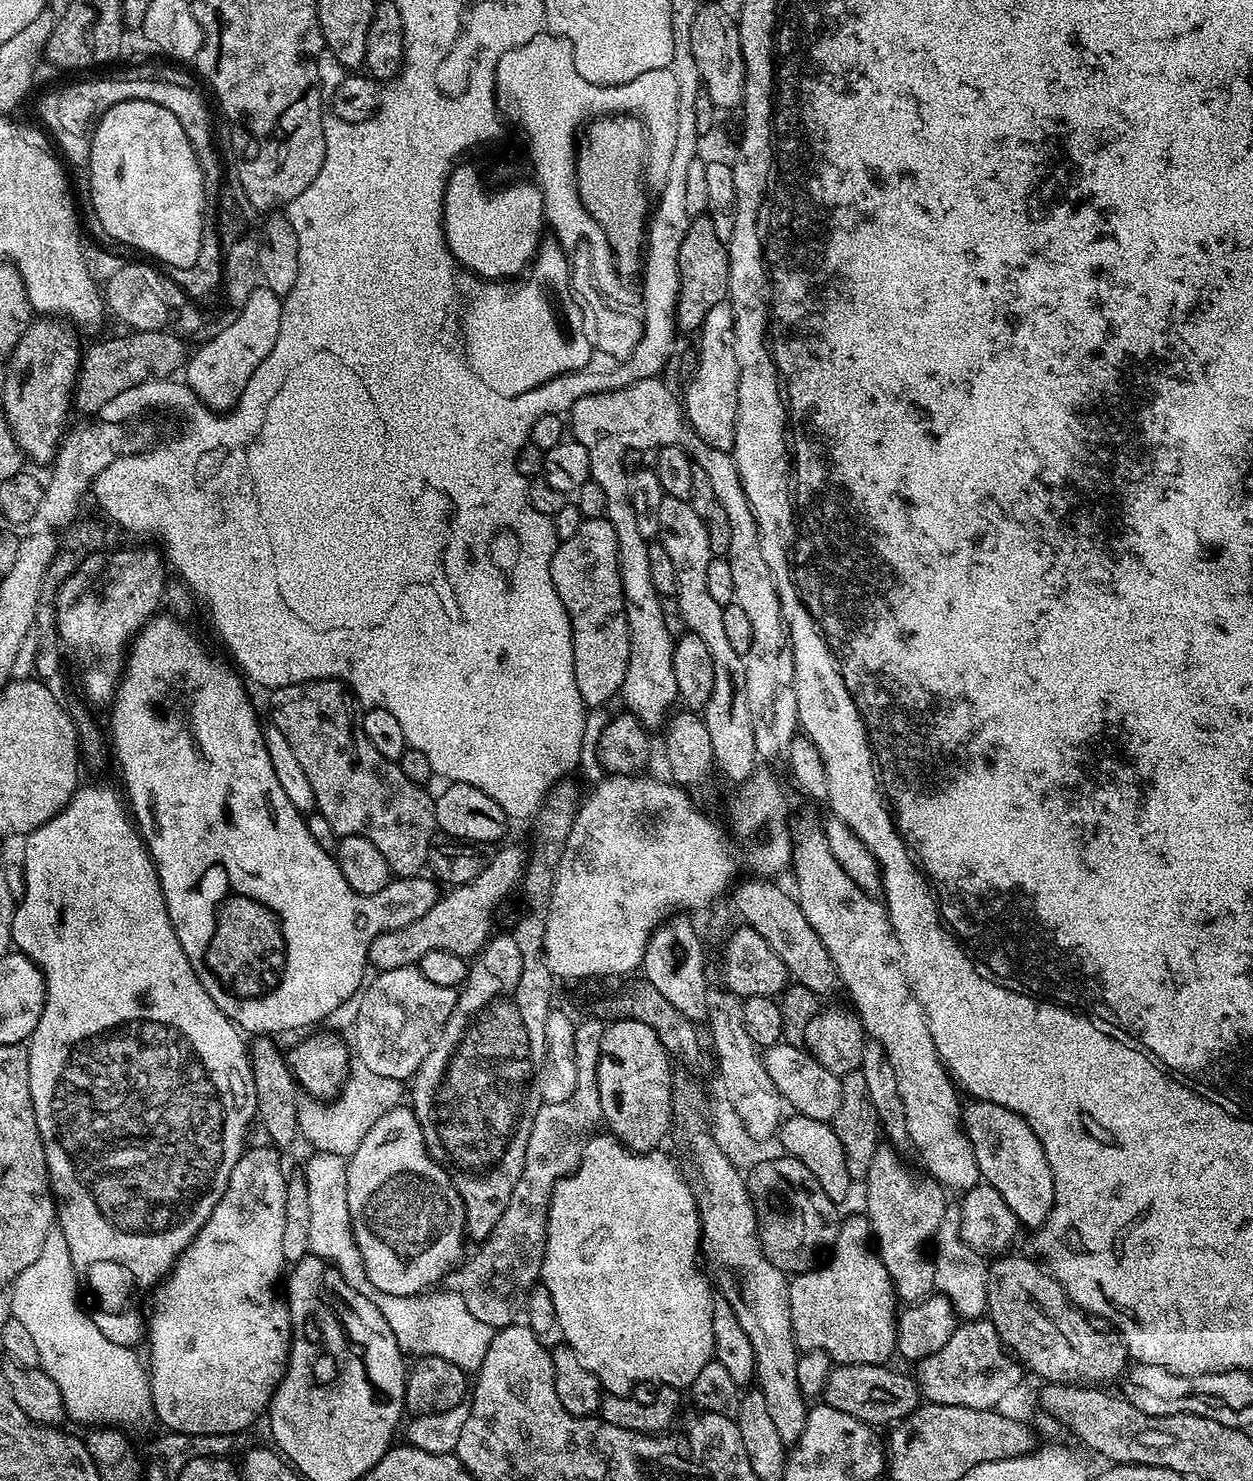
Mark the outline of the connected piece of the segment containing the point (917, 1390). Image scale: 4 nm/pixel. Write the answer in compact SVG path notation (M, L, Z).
M836 1364L826 1378L822 1400L864 1424L892 1426L912 1415L922 1403L921 1385L913 1377L912 1380L883 1364Z

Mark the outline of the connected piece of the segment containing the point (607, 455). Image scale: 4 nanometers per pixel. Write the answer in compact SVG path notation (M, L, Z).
M663 379L639 380L633 384L627 384L624 388L617 388L610 392L591 392L578 402L574 402L570 409L571 439L586 446L586 452L590 455L590 474L594 482L602 487L605 495L608 492L626 492L629 490L629 469L624 464L624 455L631 448L652 448L666 444L680 444L682 440L689 440L692 429L686 426L686 417L681 401L663 384Z

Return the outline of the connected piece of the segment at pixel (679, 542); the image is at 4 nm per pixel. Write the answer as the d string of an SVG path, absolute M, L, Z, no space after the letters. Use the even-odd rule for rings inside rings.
M665 496L662 506L658 506L658 526L660 527L658 542L666 546L666 554L670 554L671 560L674 561L676 579L674 603L680 611L681 618L684 619L683 627L698 634L698 638L706 642L706 650L710 650L710 660L714 662L714 690L710 690L706 706L748 706L744 658L730 647L722 623L724 605L710 598L710 590L706 586L706 566L710 566L714 553L710 546L710 538L706 534L704 517L693 510L688 500Z

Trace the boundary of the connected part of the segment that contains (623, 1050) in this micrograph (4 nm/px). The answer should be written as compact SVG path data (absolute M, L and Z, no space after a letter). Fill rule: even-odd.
M612 1020L602 1034L598 1058L598 1098L602 1098L603 1123L617 1138L669 1135L672 1115L673 1063L646 1022Z

